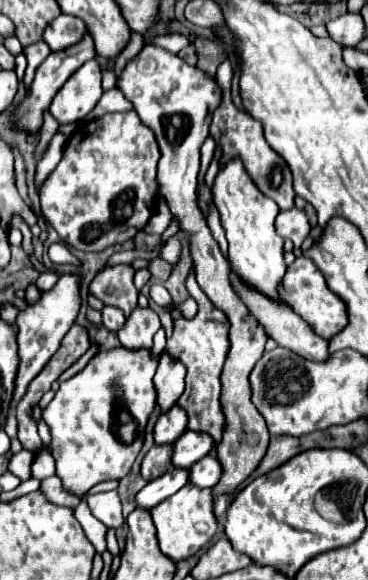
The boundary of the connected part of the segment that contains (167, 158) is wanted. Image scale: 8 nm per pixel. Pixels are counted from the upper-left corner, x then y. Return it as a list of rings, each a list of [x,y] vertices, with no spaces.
[[[155,44],[145,46],[141,54],[127,64],[123,76],[117,80],[117,88],[133,102],[141,120],[155,132],[161,150],[157,170],[161,196],[167,200],[173,218],[179,218],[181,230],[191,234],[191,256],[195,262],[197,284],[203,288],[207,298],[227,314],[231,322],[231,346],[221,374],[221,408],[225,414],[225,428],[221,442],[217,444],[217,458],[223,466],[223,476],[219,484],[213,488],[213,496],[231,496],[235,488],[243,484],[259,466],[269,444],[269,430],[265,426],[263,416],[259,416],[257,408],[251,402],[249,388],[249,374],[255,362],[263,356],[267,334],[263,332],[263,326],[255,320],[255,316],[251,316],[249,308],[239,300],[239,296],[235,296],[235,290],[231,288],[229,280],[229,262],[221,254],[219,244],[215,244],[195,196],[199,174],[199,150],[205,138],[209,136],[211,112],[215,112],[215,108],[219,108],[221,104],[221,88],[217,86],[213,76],[207,76],[203,70],[199,70],[197,66],[189,66],[183,60],[179,64],[177,54],[171,54],[169,50]]]

